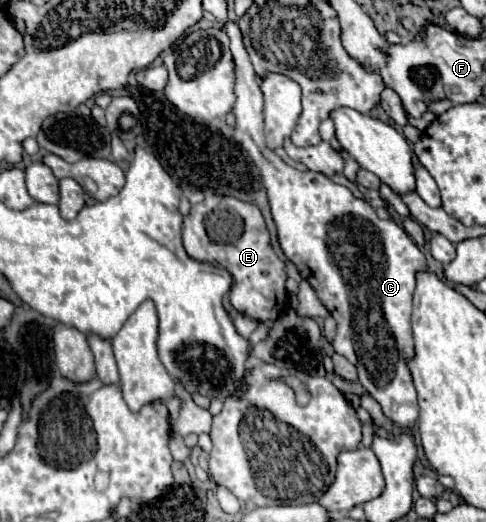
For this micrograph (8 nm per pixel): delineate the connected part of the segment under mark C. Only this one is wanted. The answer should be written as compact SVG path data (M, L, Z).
M226 19L224 31L230 37L230 51L234 57L234 93L236 93L236 125L234 125L234 139L236 143L248 151L252 161L258 165L264 187L268 191L272 219L278 231L278 243L284 255L298 267L300 275L312 285L318 299L324 307L332 313L338 323L336 337L332 341L334 351L344 355L350 363L358 369L358 381L362 387L380 403L384 415L402 429L414 427L420 407L416 399L416 387L412 383L412 375L408 371L408 361L414 357L414 343L412 343L412 295L416 287L416 273L428 269L426 255L416 247L416 243L408 237L404 229L400 229L392 219L382 221L376 211L360 197L354 197L348 187L342 187L330 181L322 173L314 171L298 171L286 165L274 151L270 151L264 143L264 115L262 115L262 91L258 85L258 77L252 69L250 57L242 43L242 33L238 23Z

